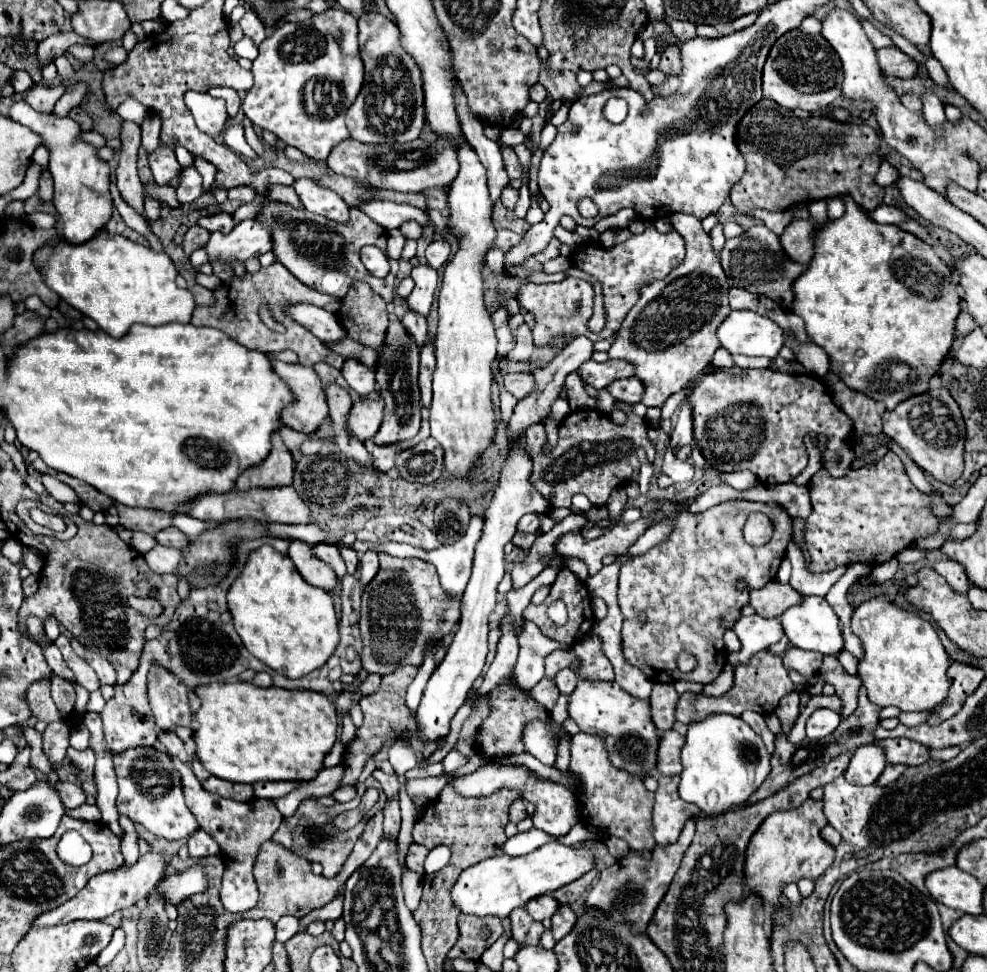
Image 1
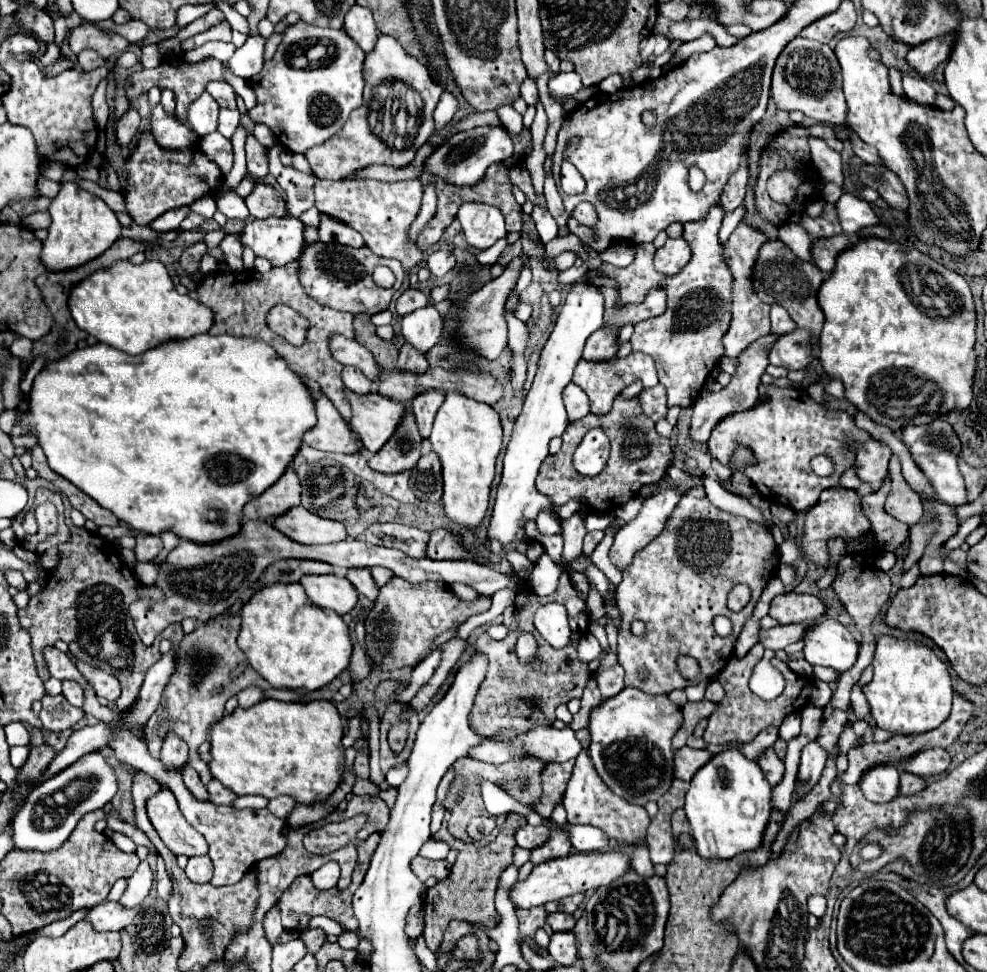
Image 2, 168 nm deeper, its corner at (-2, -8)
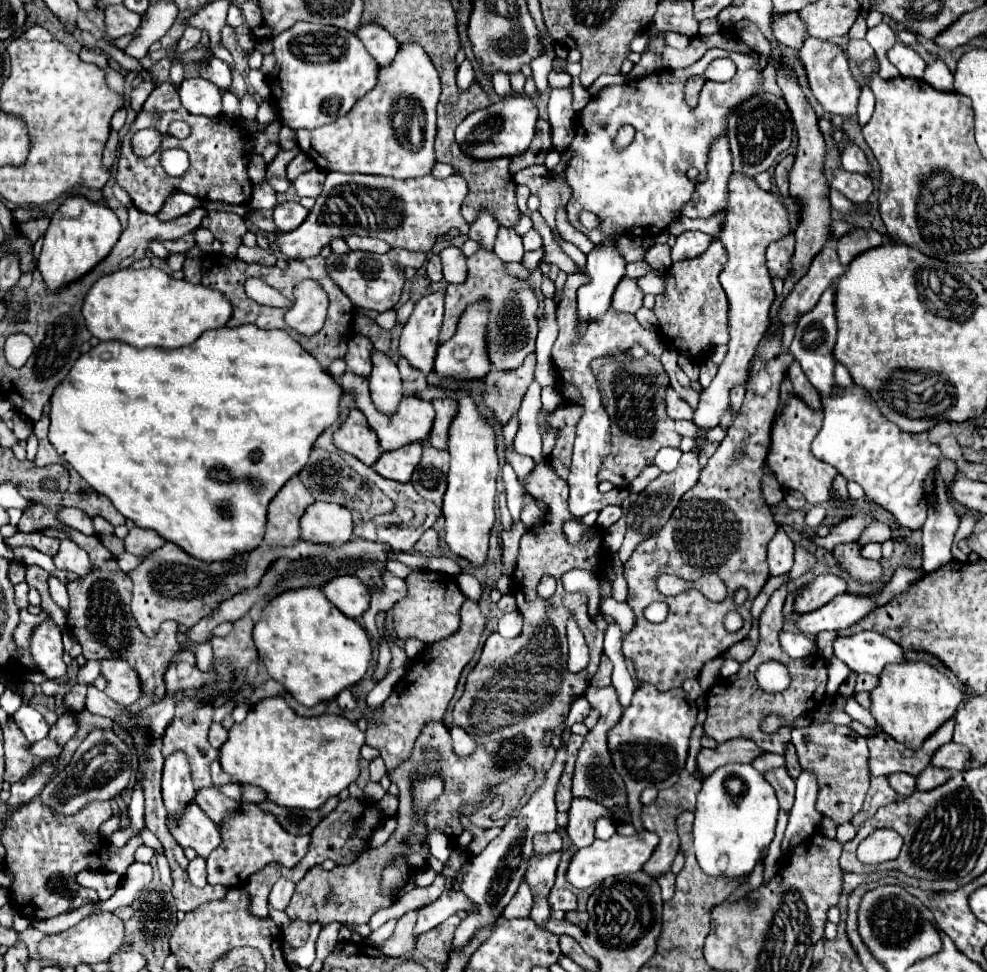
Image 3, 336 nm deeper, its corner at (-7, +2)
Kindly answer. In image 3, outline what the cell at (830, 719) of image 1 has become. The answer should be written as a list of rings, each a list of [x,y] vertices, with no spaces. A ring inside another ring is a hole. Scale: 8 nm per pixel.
[[[802,770],[796,778],[796,800],[790,810],[788,828],[782,840],[782,850],[790,852],[796,842],[810,838],[820,828],[820,812],[816,810],[816,776],[810,770]]]

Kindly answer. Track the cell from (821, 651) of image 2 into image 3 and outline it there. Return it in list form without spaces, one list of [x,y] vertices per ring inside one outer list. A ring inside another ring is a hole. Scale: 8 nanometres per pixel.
[[[860,632],[860,634],[852,634],[852,636],[836,636],[832,648],[834,648],[834,656],[838,660],[842,660],[844,664],[848,664],[850,670],[868,672],[868,674],[876,674],[876,676],[880,676],[880,672],[886,664],[904,660],[902,648],[878,632]]]

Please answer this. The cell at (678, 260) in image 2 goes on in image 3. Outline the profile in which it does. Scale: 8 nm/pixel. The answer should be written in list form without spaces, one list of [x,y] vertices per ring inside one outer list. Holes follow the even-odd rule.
[[[682,232],[678,238],[676,238],[676,244],[671,247],[671,259],[673,262],[686,260],[686,258],[696,258],[700,256],[708,244],[710,244],[712,236],[704,234],[704,232]]]

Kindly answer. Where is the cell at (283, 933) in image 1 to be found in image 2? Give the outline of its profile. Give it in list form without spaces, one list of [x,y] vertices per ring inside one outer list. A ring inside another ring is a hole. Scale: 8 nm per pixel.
[[[315,918],[315,920],[311,920],[309,928],[323,928],[325,934],[335,934],[335,936],[347,932],[345,926],[341,926],[339,922],[335,922],[335,920],[331,920],[331,918]]]

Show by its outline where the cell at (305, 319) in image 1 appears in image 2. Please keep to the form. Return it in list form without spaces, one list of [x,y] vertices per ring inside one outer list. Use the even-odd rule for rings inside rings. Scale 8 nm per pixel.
[[[333,336],[331,352],[333,352],[335,360],[339,360],[341,364],[359,368],[371,382],[379,380],[381,370],[379,370],[379,364],[375,362],[373,354],[367,348],[363,348],[361,344],[357,344],[355,340],[347,340],[345,336]]]

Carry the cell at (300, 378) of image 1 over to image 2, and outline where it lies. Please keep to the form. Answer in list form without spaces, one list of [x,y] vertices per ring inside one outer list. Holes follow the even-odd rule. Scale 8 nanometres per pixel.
[[[315,398],[317,402],[317,426],[303,436],[303,442],[325,452],[357,454],[361,444],[357,434],[349,428],[329,398]]]

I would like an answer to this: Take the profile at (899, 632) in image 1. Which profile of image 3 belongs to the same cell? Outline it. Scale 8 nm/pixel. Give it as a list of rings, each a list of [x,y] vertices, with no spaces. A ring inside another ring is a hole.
[[[924,660],[888,664],[878,686],[870,692],[872,706],[870,712],[876,722],[882,726],[882,732],[890,734],[898,742],[904,742],[910,748],[918,748],[932,732],[936,732],[946,720],[950,720],[962,704],[962,690],[950,682],[938,668],[930,666]]]

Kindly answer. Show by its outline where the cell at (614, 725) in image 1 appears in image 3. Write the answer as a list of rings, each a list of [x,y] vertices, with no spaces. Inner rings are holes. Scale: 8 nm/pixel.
[[[642,682],[634,690],[632,702],[624,710],[620,722],[608,732],[612,764],[628,786],[628,808],[632,812],[632,826],[638,832],[644,830],[644,824],[640,822],[640,794],[644,788],[662,790],[678,780],[678,774],[684,768],[688,756],[688,738],[696,722],[696,710],[696,704],[682,688],[658,692],[654,686]]]

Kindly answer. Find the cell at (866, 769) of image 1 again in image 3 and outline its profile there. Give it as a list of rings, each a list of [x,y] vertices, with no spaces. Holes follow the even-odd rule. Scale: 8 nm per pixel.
[[[890,774],[888,776],[888,784],[902,798],[910,796],[916,790],[916,778],[910,776],[910,774]]]

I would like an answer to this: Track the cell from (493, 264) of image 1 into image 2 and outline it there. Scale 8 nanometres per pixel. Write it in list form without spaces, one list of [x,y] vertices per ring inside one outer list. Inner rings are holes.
[[[518,240],[515,244],[507,246],[498,258],[498,263],[501,265],[507,265],[513,258],[522,254],[521,240]]]

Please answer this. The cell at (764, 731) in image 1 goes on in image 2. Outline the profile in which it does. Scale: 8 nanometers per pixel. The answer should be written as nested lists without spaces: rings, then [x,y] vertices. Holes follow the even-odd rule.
[[[769,748],[761,758],[759,758],[759,768],[763,770],[765,774],[765,780],[771,784],[771,786],[777,786],[783,778],[783,772],[785,772],[785,766],[783,762],[777,758],[777,754],[773,752],[773,748]]]

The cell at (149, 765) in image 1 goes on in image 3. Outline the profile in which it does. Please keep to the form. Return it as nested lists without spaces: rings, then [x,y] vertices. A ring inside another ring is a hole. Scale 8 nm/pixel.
[[[194,802],[184,808],[180,822],[168,818],[168,828],[182,848],[194,848],[202,858],[208,858],[208,854],[220,844],[218,826]]]

